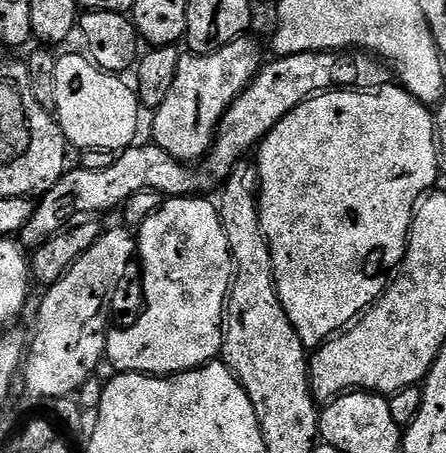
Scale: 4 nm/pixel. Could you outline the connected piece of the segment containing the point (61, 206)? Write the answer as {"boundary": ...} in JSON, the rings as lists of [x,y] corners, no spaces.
{"boundary":[[[301,52],[300,54],[292,54],[291,56],[280,56],[263,63],[258,69],[258,73],[254,76],[254,81],[246,87],[240,95],[232,102],[232,106],[226,115],[218,124],[218,131],[214,134],[214,142],[210,145],[209,152],[206,153],[204,159],[195,166],[190,162],[183,162],[172,158],[153,142],[141,144],[135,143],[133,146],[117,153],[112,162],[112,166],[108,166],[104,170],[88,170],[81,166],[71,167],[56,182],[56,186],[49,188],[46,193],[37,201],[32,218],[28,222],[28,226],[24,226],[24,230],[20,233],[20,240],[27,249],[33,250],[46,239],[47,236],[55,236],[58,232],[67,231],[75,223],[77,216],[86,216],[82,218],[94,218],[97,212],[110,212],[113,208],[121,209],[125,205],[128,198],[132,198],[132,194],[137,192],[158,192],[164,198],[173,198],[175,196],[198,196],[199,194],[210,194],[210,192],[219,187],[228,178],[228,174],[232,174],[232,170],[238,165],[238,161],[247,155],[249,150],[257,149],[262,140],[268,135],[272,129],[276,127],[279,120],[285,118],[290,111],[308,100],[312,96],[317,96],[323,92],[331,90],[342,90],[354,80],[354,76],[350,72],[346,72],[345,55],[338,52]]]}

